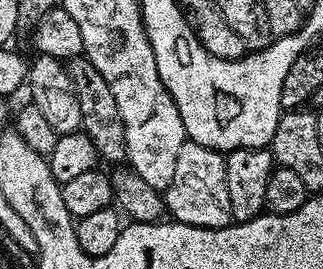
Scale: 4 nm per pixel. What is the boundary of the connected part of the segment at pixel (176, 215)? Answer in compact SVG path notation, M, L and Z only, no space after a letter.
M186 142L182 150L178 150L174 178L162 193L167 215L175 223L199 228L225 228L226 225L233 223L230 190L226 190L225 159L225 153L191 142Z

